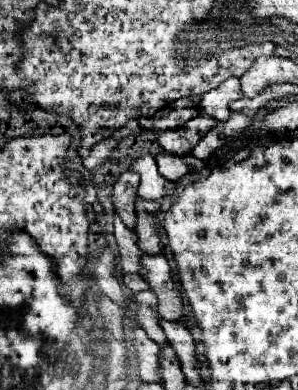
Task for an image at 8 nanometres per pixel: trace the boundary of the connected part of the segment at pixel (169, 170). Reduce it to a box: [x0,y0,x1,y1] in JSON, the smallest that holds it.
[155,153,201,181]

